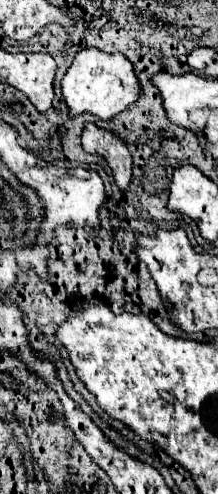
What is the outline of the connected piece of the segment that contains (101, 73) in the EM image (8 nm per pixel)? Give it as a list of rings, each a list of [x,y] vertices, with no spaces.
[[[84,48],[74,56],[72,66],[68,68],[68,72],[62,78],[62,96],[64,96],[64,102],[68,106],[70,116],[78,116],[78,114],[88,112],[88,114],[94,114],[96,118],[100,118],[102,122],[108,122],[110,118],[114,118],[124,108],[128,108],[132,102],[138,100],[140,84],[138,84],[138,78],[134,74],[134,68],[132,68],[132,64],[130,64],[130,60],[126,56],[106,54],[106,52],[100,52],[96,48]]]

